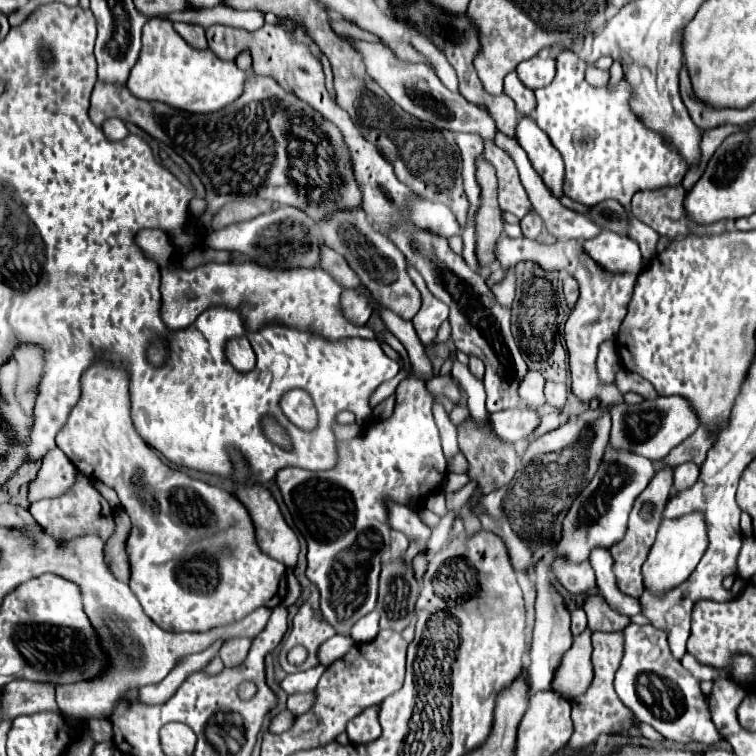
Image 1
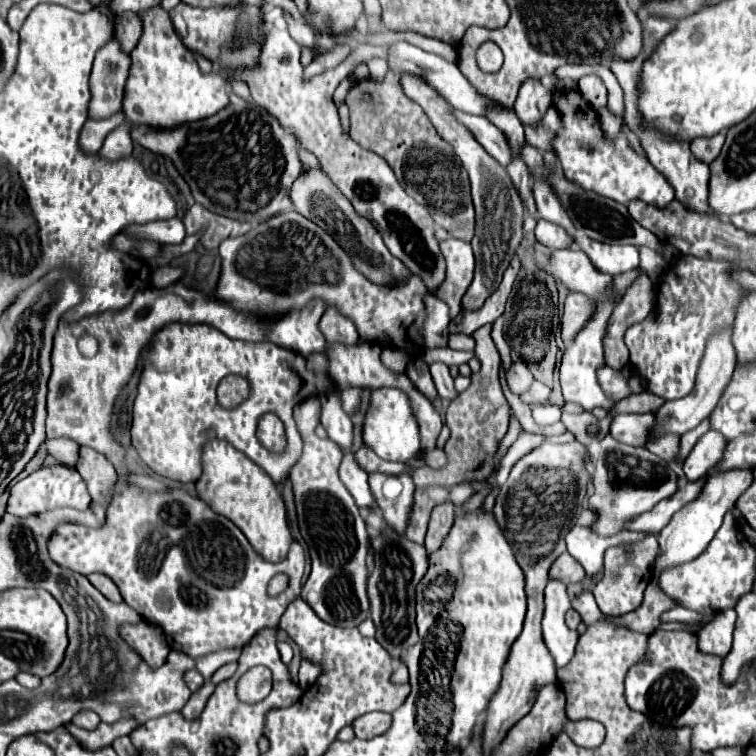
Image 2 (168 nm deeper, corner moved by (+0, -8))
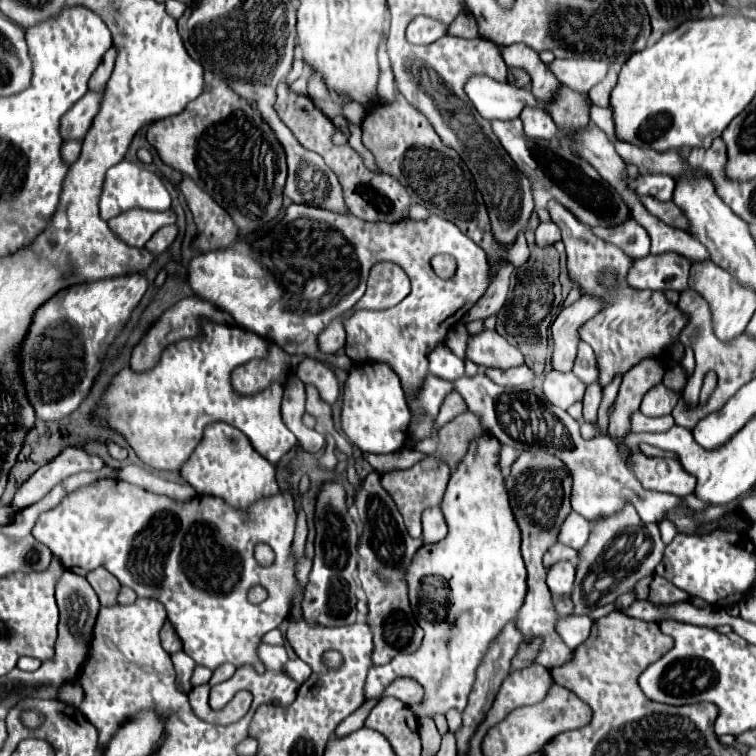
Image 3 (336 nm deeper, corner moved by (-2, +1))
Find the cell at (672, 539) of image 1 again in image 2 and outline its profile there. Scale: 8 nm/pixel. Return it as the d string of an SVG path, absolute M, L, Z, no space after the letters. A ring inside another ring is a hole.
M731 469L731 471L711 473L705 479L697 499L691 501L687 507L683 507L677 515L673 515L669 525L659 533L659 551L661 553L657 559L657 569L663 571L667 567L675 567L675 565L697 559L697 555L701 555L701 551L705 551L705 547L715 537L715 531L721 527L725 513L735 507L735 501L749 489L751 483L753 483L751 469Z

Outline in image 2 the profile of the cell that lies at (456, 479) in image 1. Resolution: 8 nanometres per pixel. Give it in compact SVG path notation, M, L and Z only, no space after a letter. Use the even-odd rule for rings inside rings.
M443 503L437 505L431 511L431 519L429 519L429 529L425 535L424 547L427 553L433 553L441 547L443 540L447 537L451 525L455 519L455 505L453 503Z

